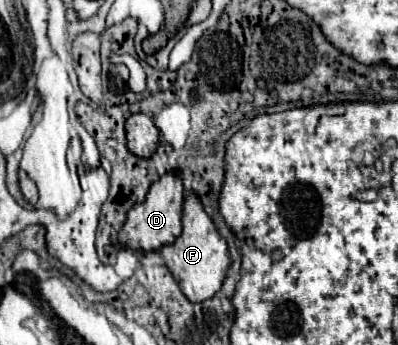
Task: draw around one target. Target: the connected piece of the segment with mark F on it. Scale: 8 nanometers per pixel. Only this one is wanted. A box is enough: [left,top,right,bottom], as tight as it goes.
[159,192,231,302]

